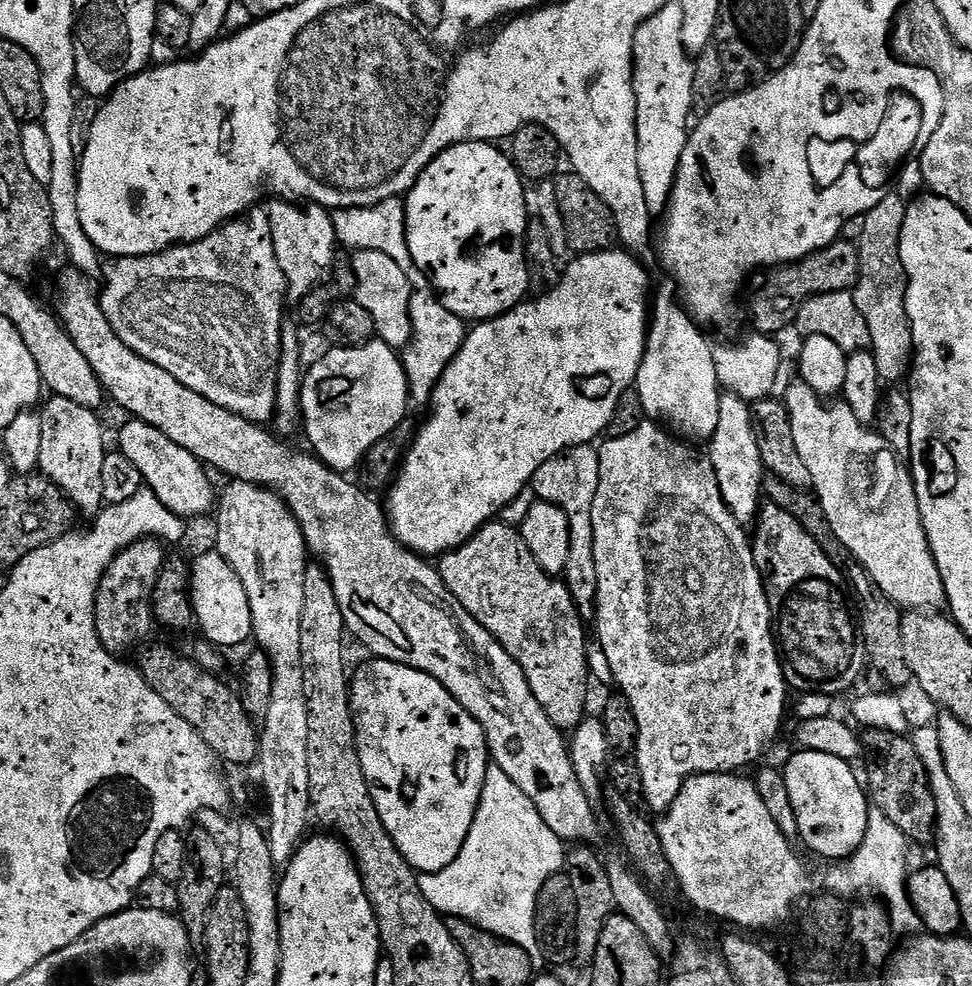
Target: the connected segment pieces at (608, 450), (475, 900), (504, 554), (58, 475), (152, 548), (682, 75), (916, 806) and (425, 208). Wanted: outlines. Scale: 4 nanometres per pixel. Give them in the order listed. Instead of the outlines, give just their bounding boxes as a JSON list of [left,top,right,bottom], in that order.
[[592,422,790,814],[420,766,566,965],[438,522,588,734],[39,396,106,517],[96,538,166,654],[632,2,694,218],[862,731,936,845],[404,140,530,322]]

